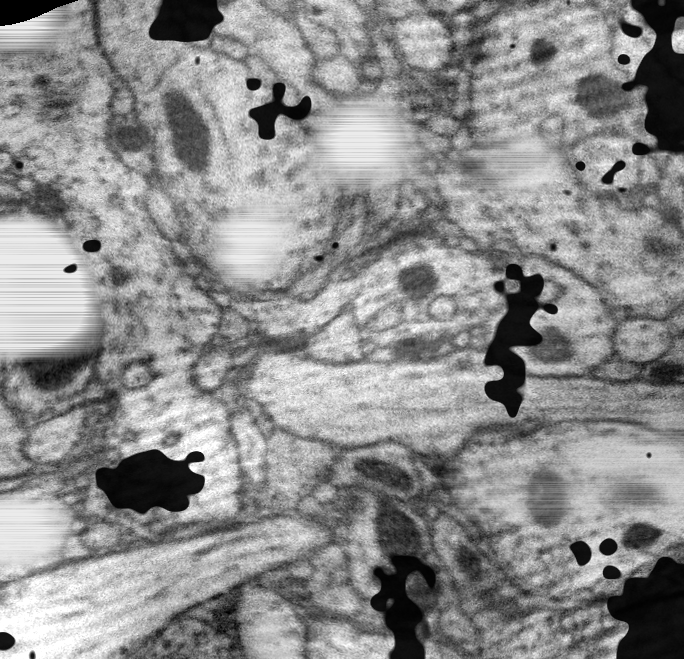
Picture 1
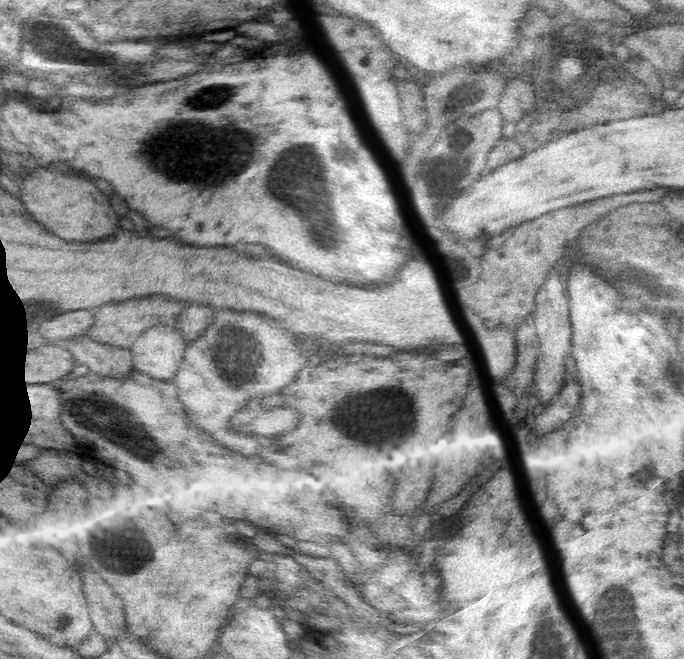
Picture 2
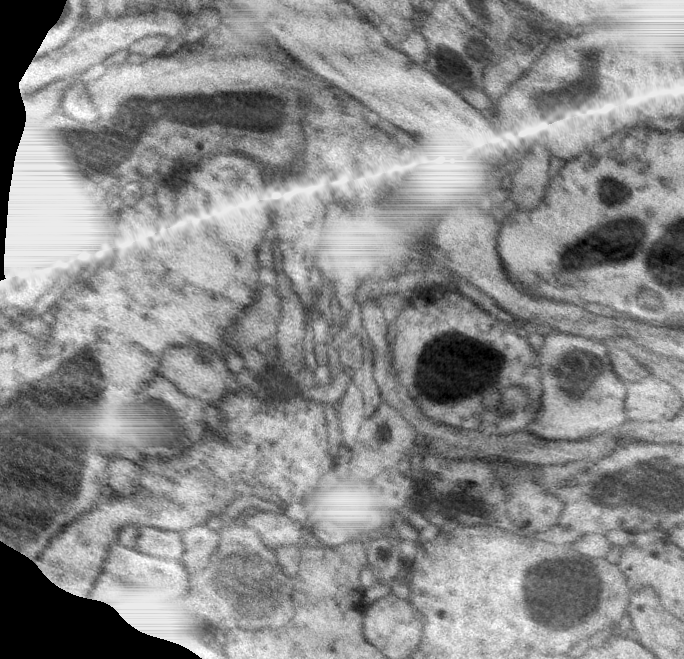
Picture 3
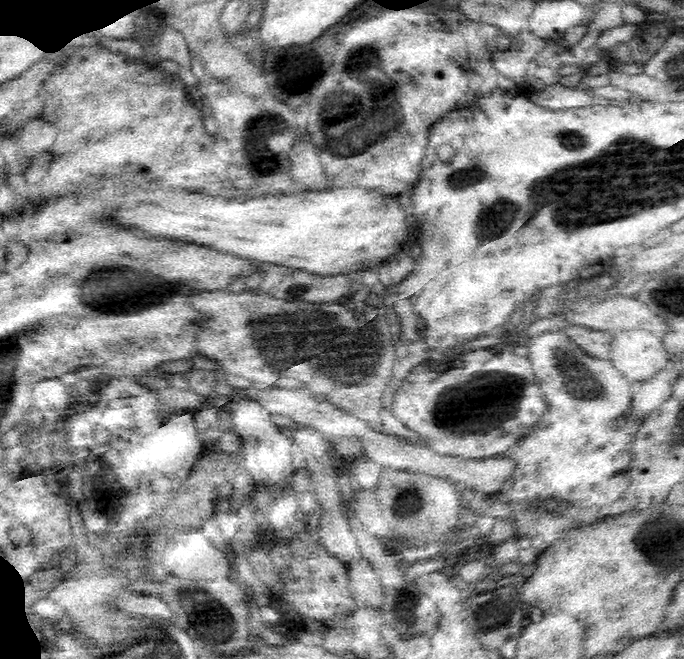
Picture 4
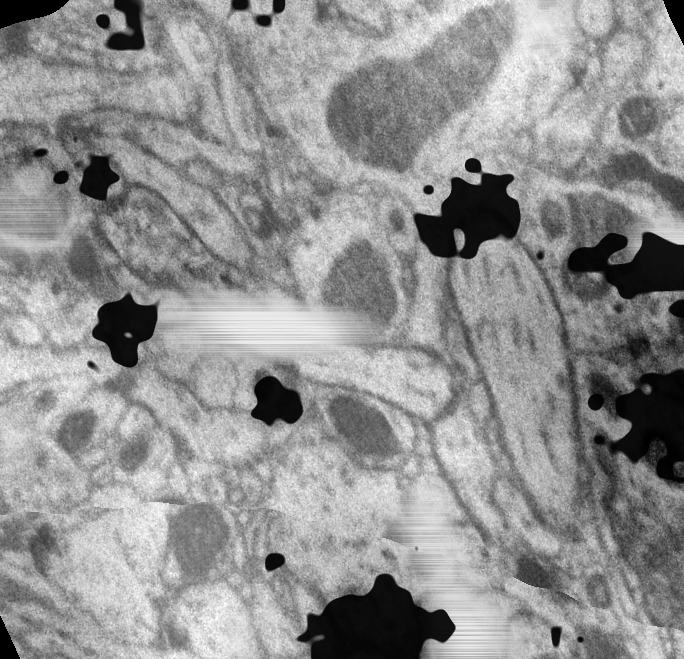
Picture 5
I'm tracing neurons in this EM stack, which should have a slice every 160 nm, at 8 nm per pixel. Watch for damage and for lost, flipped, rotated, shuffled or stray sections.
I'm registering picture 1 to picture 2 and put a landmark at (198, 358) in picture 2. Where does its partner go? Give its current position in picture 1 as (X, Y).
(590, 341)

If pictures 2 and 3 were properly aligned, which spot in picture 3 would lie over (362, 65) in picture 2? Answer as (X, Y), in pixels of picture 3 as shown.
(597, 66)

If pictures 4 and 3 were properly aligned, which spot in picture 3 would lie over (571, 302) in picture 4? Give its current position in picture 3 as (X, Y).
(623, 331)

